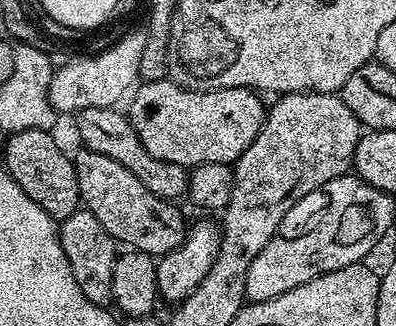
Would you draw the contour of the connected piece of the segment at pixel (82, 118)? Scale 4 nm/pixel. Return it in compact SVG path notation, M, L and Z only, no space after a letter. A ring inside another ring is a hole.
M107 106L106 108L90 108L82 110L78 115L80 134L84 137L83 145L87 149L98 152L102 156L110 156L110 160L118 160L126 172L130 172L154 196L169 200L183 199L188 192L189 171L178 164L170 164L166 160L158 160L146 152L146 148L136 135L136 130L128 120L127 113Z

